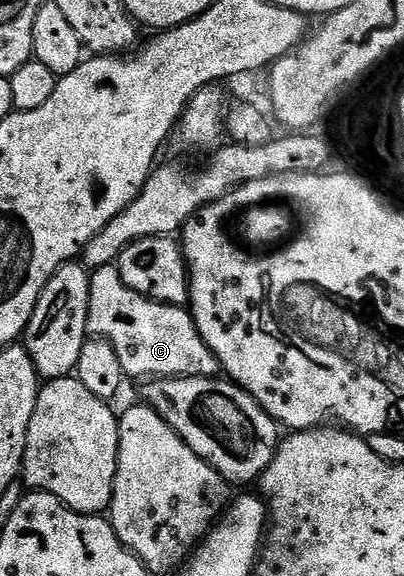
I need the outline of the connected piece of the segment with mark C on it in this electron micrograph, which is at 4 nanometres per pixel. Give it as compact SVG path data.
M108 264L92 269L89 278L89 336L111 342L115 354L119 354L119 366L126 377L172 378L175 376L211 376L221 372L221 363L203 342L193 321L193 313L176 304L161 304L158 300L148 300L143 294L131 290L123 282L116 266Z

